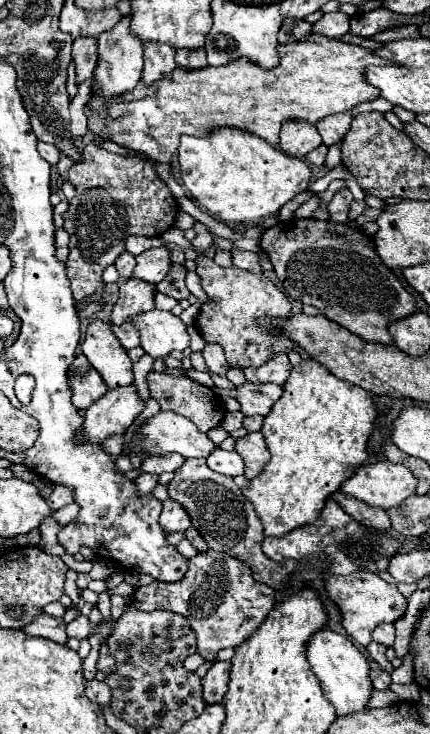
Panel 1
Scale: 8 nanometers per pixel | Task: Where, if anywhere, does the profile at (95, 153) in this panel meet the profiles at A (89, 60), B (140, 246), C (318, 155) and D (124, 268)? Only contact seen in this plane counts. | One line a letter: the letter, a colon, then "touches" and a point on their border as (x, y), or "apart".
A: apart
B: touches (140, 234)
C: apart
D: touches (118, 256)

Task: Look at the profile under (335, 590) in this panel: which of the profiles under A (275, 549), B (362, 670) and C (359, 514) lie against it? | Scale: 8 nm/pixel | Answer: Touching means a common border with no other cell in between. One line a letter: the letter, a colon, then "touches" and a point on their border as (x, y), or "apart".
A: touches (352, 572)
B: touches (353, 641)
C: apart

